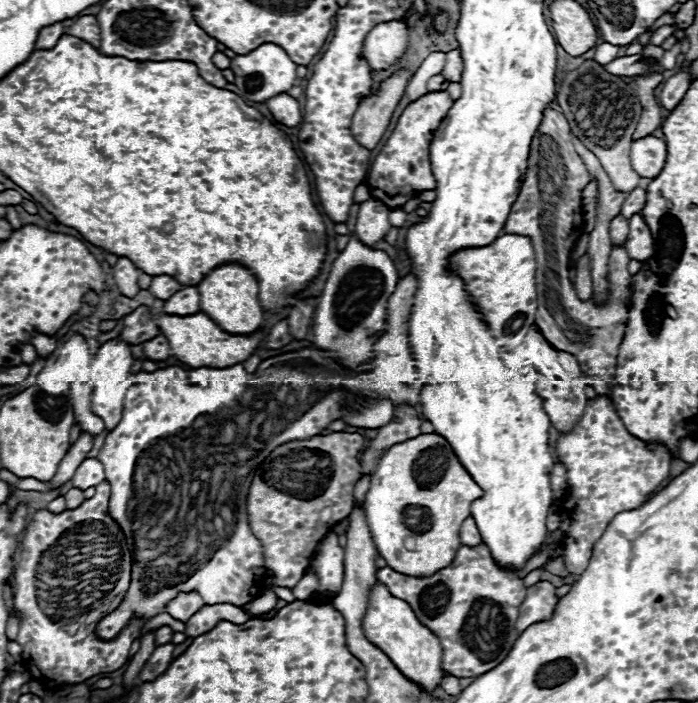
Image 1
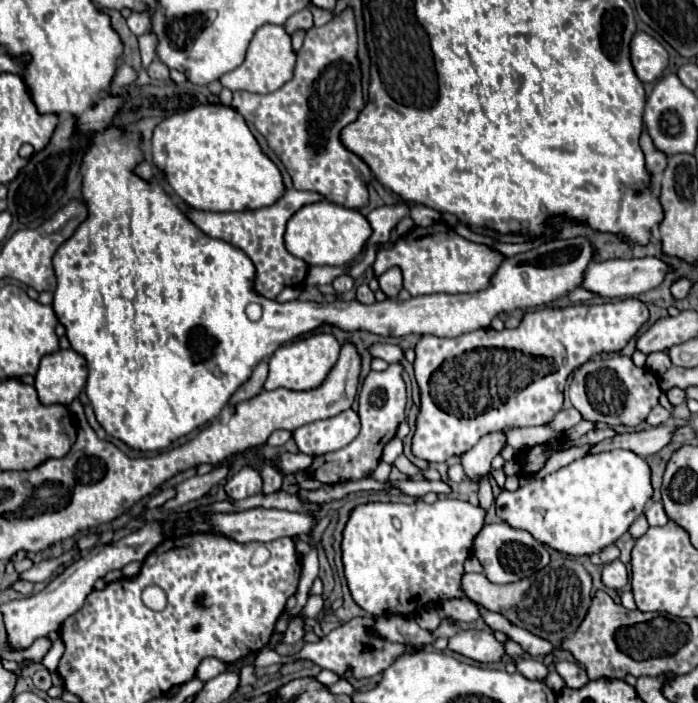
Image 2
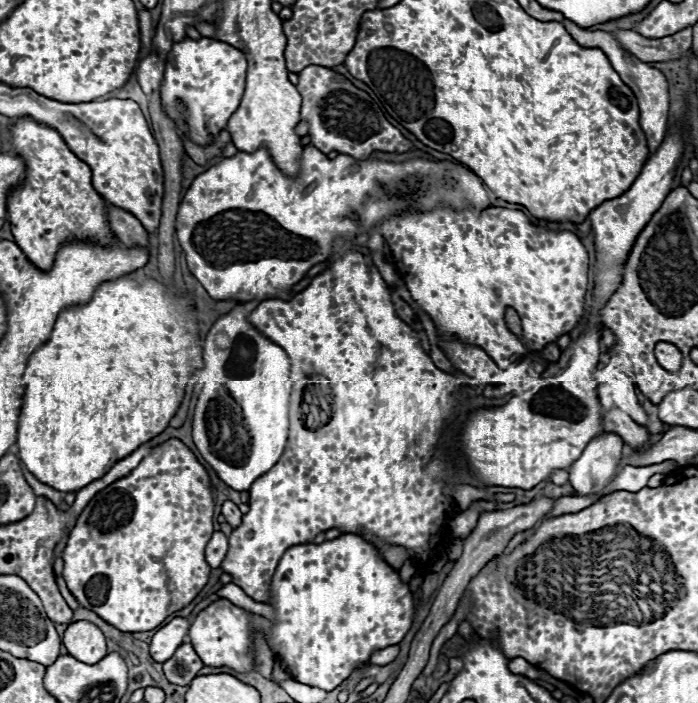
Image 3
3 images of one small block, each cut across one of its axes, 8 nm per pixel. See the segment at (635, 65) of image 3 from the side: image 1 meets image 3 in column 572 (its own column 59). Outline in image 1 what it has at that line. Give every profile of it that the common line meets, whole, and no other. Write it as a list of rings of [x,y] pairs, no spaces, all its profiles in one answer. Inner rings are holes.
[[[58,22],[50,28],[44,28],[38,36],[38,44],[36,44],[36,50],[48,50],[48,48],[54,48],[56,42],[60,40],[60,36],[64,34],[64,24]]]

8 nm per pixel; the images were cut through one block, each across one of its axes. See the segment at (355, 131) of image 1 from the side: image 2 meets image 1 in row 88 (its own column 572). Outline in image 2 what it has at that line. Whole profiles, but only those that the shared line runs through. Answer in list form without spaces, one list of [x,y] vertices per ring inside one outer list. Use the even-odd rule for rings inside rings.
[[[614,354],[612,358],[590,358],[574,372],[570,382],[570,400],[584,420],[608,426],[638,426],[646,420],[652,406],[658,404],[660,394],[658,378],[650,370],[634,366],[632,358],[624,354]]]

